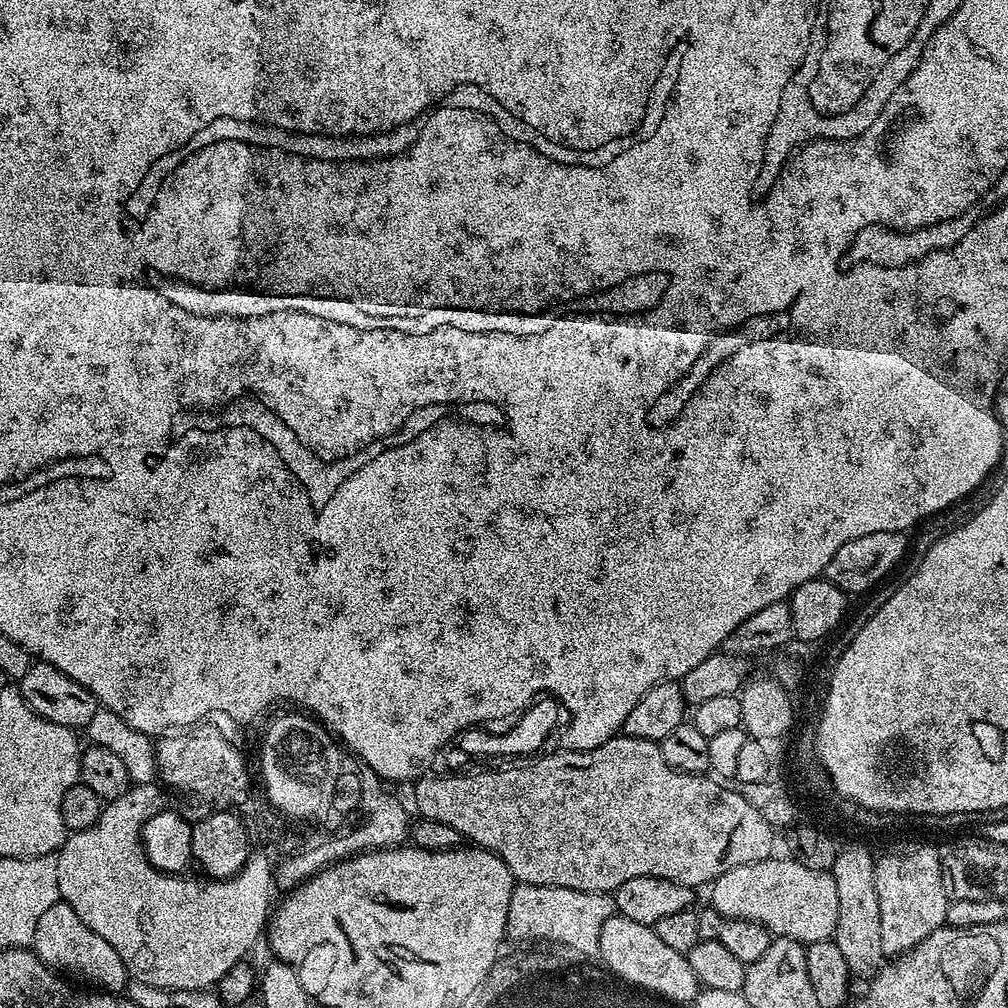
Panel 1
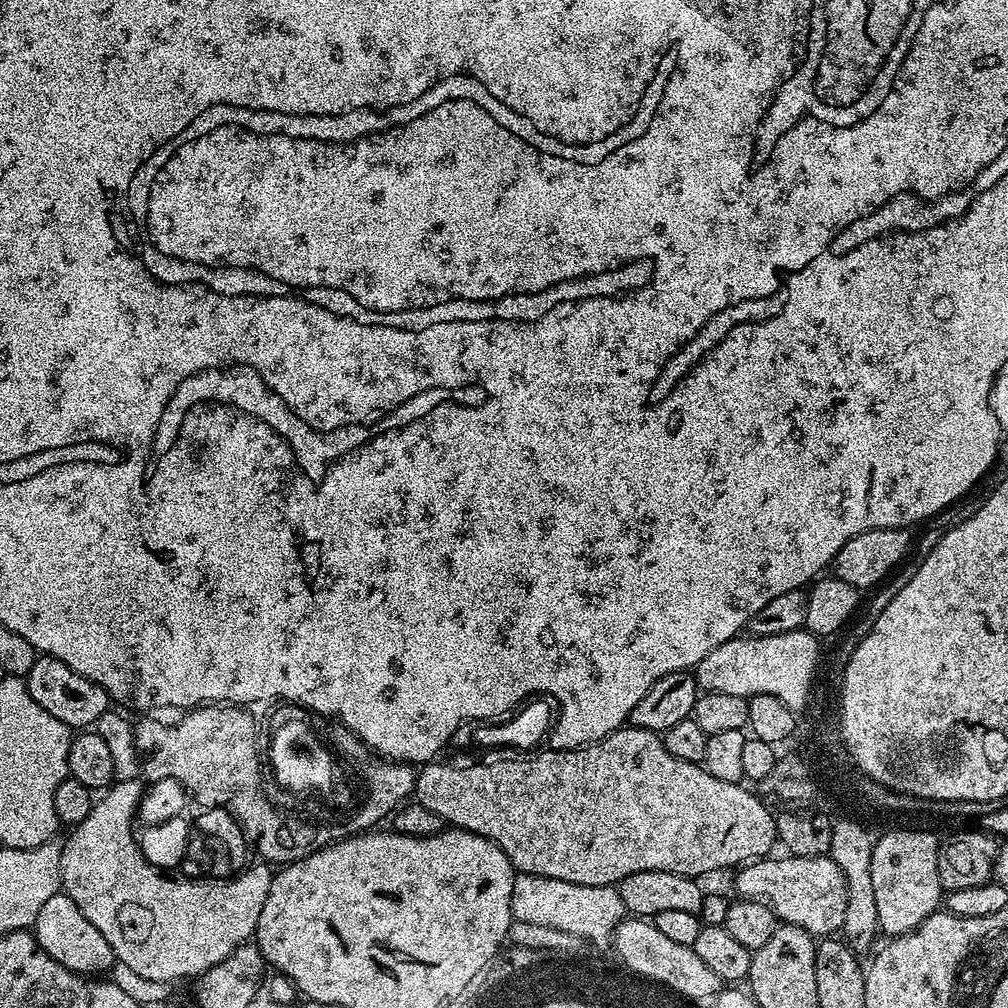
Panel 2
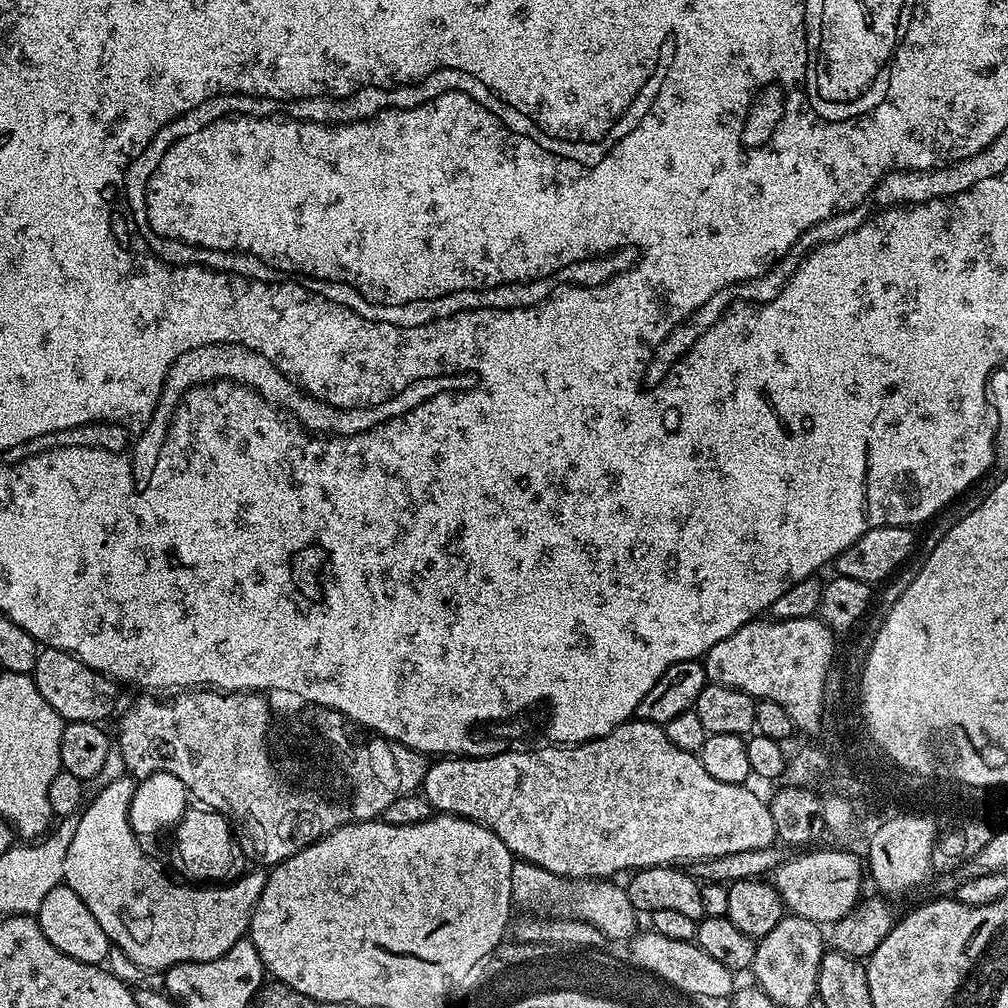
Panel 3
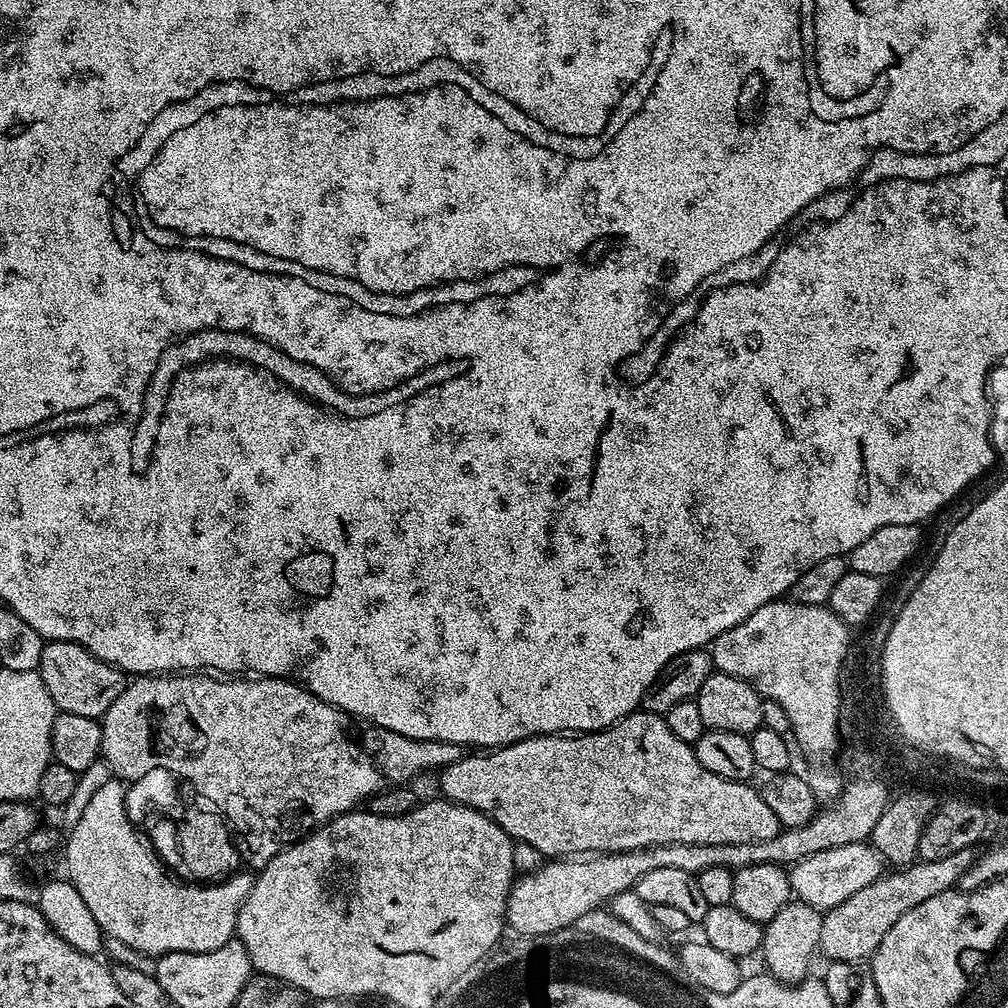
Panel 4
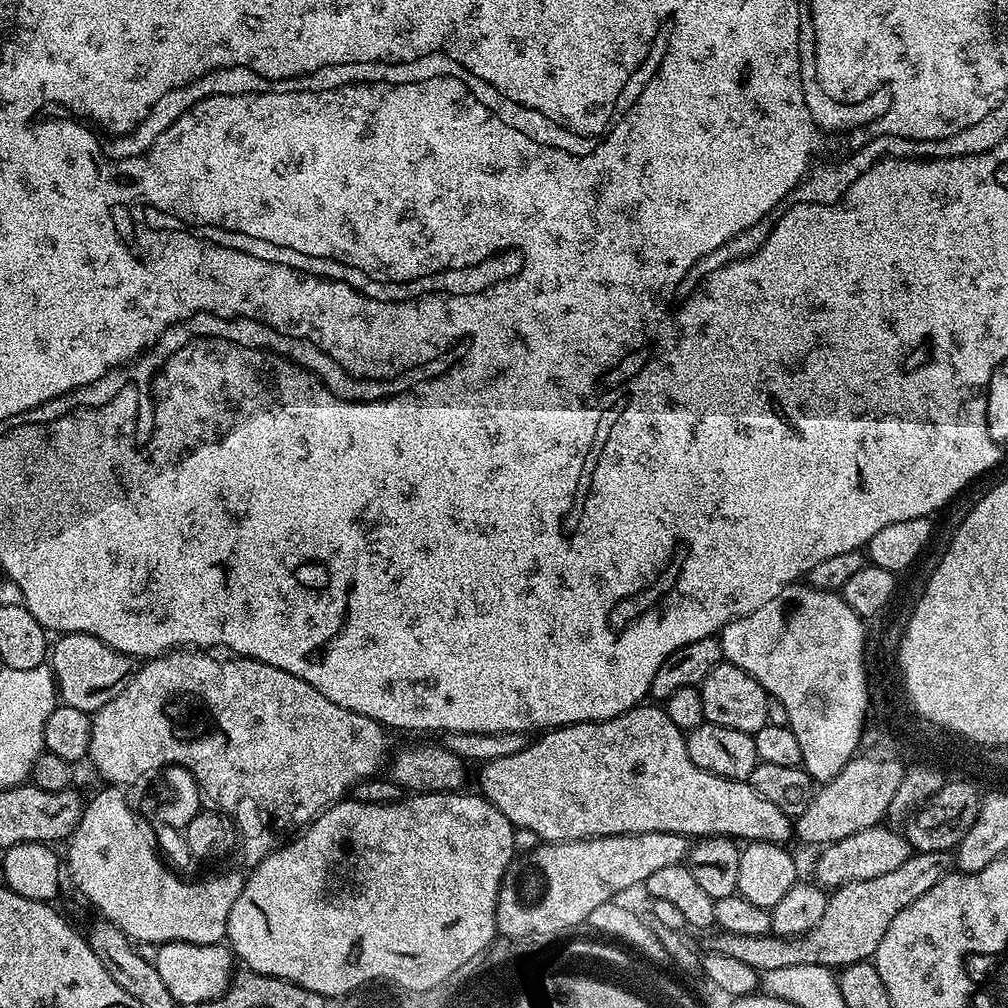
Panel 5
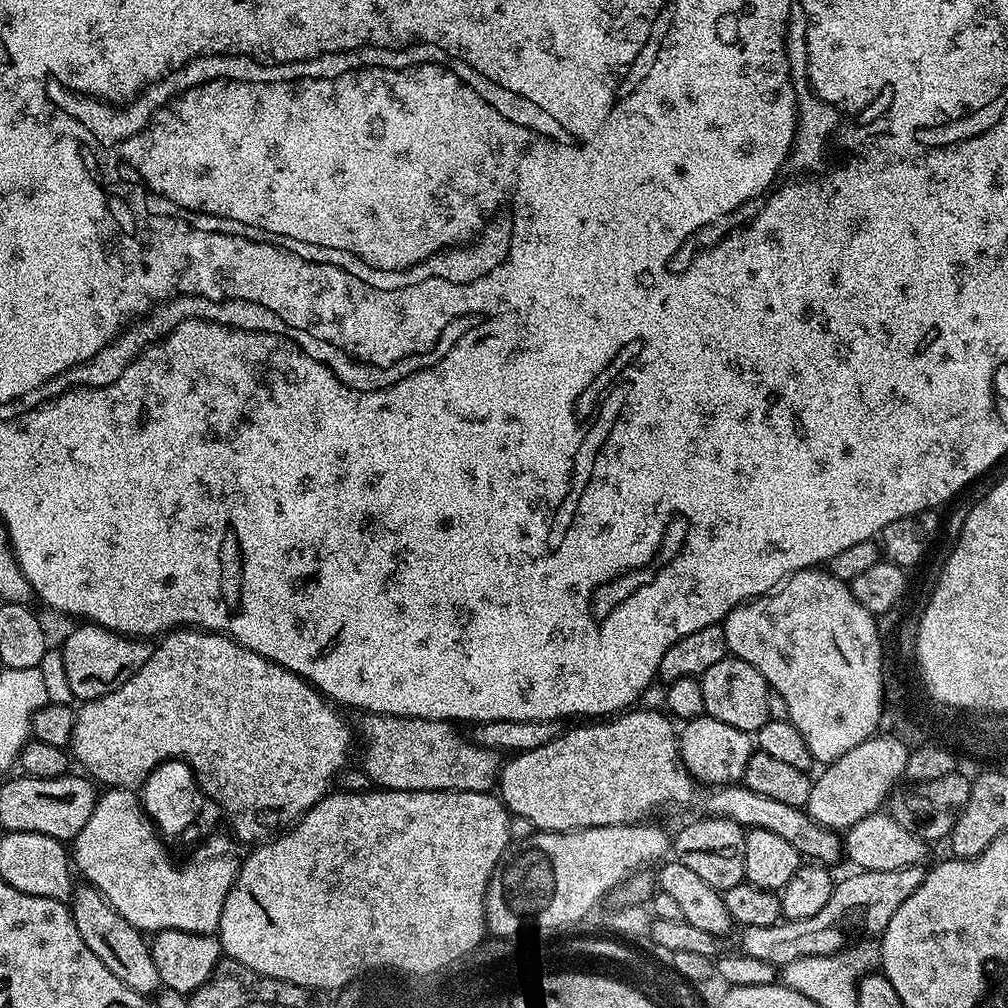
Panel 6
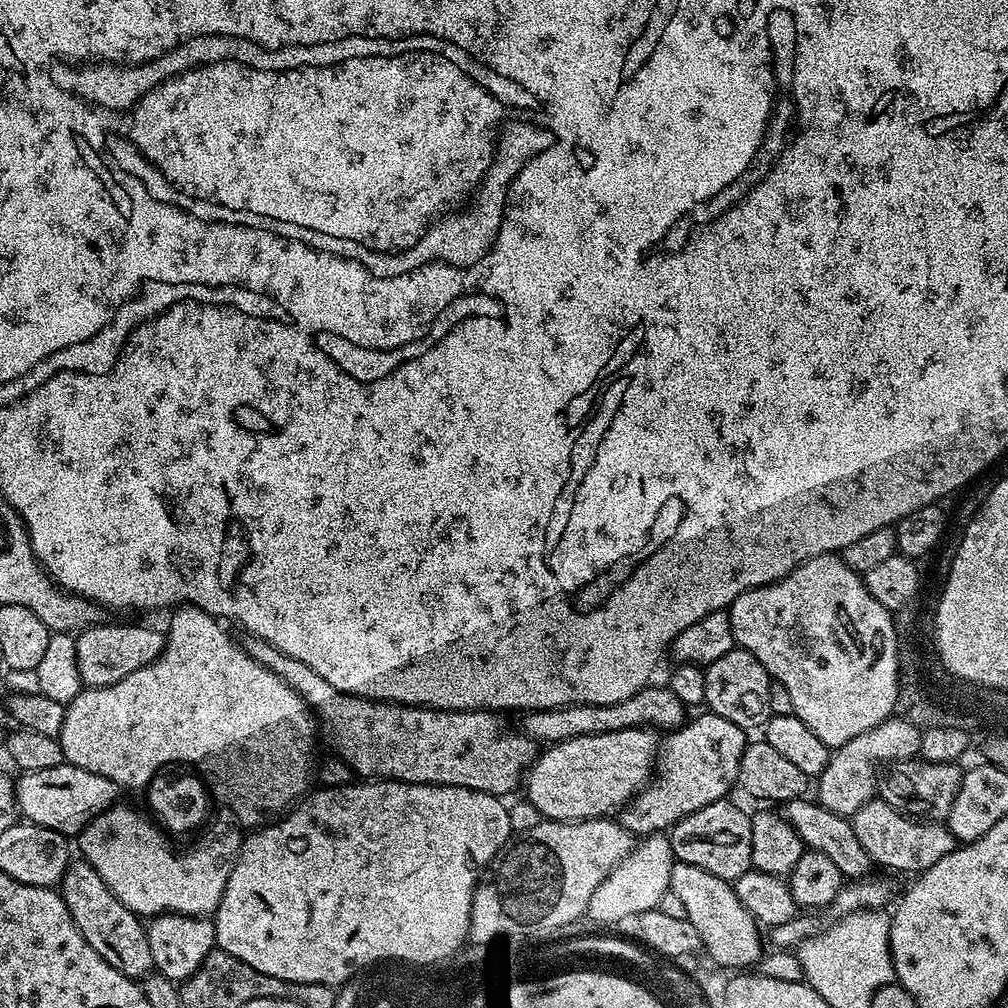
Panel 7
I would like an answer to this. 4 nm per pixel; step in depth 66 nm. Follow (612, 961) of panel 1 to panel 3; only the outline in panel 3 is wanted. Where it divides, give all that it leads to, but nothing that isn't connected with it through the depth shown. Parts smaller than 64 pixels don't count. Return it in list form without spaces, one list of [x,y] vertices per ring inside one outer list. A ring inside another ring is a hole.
[[[651,930],[637,933],[630,942],[632,945],[633,963],[655,974],[669,987],[679,990],[682,994],[702,996],[704,998],[724,998],[733,995],[736,988],[735,975],[732,970],[710,957],[695,941],[668,939],[665,935]]]

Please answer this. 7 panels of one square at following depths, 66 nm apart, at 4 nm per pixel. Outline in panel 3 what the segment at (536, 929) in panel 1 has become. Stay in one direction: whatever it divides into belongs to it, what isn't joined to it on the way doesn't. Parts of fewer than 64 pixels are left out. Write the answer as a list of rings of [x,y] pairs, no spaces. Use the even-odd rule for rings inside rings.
[[[516,860],[513,861],[512,863],[512,868],[511,868],[511,892],[512,892],[512,899],[513,901],[520,907],[520,905],[526,907],[524,909],[532,911],[532,912],[543,912],[546,914],[552,913],[553,915],[556,916],[563,916],[563,917],[571,917],[571,918],[577,918],[579,920],[584,920],[586,922],[590,922],[595,926],[599,933],[601,935],[606,935],[614,940],[622,940],[625,938],[625,940],[631,939],[638,930],[638,927],[636,927],[636,924],[638,922],[639,915],[636,911],[636,907],[633,906],[633,903],[630,902],[629,894],[627,889],[622,885],[616,884],[618,883],[617,881],[614,880],[605,880],[605,879],[599,879],[599,880],[570,880],[567,877],[560,877],[556,876],[553,874],[552,871],[548,870],[543,870],[541,867],[538,867],[537,864],[530,863],[528,861],[521,861],[521,860]]]

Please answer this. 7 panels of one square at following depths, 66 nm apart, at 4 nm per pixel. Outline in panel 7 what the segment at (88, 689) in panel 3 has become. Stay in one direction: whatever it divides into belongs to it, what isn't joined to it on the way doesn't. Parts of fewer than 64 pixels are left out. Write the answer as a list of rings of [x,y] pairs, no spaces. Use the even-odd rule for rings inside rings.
[[[105,622],[92,628],[83,629],[75,637],[76,665],[80,682],[84,688],[101,688],[114,682],[122,682],[126,674],[150,666],[154,658],[164,648],[165,633],[156,628],[147,628],[144,624],[111,624]]]

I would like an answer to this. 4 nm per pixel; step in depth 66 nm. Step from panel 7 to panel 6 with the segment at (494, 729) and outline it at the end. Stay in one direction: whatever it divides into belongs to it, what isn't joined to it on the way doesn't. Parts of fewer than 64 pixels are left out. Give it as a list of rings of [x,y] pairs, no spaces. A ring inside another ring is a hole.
[[[371,714],[363,717],[358,732],[364,735],[364,761],[362,767],[364,772],[371,778],[373,785],[384,790],[406,790],[407,792],[492,792],[497,787],[498,777],[502,769],[502,760],[497,753],[491,752],[489,748],[483,748],[472,743],[471,739],[462,737],[456,733],[457,725],[447,720],[423,720],[422,718],[406,718],[405,716],[373,716]]]

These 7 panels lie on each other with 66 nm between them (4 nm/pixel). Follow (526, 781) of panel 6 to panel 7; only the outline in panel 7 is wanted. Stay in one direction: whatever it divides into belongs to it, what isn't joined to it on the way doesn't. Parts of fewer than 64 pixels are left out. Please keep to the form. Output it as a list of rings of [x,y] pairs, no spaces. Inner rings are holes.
[[[648,726],[563,740],[560,744],[545,747],[528,769],[526,800],[535,805],[545,820],[598,820],[611,817],[647,783],[657,751],[657,733]]]

